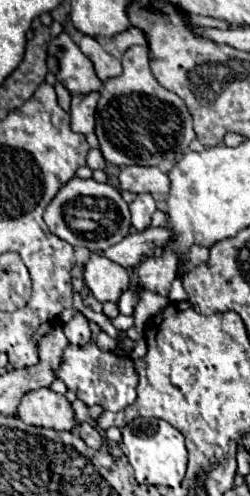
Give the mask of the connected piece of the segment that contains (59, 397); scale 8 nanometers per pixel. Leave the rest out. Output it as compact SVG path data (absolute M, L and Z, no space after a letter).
M50 388L28 392L18 406L18 416L32 426L44 426L54 430L74 430L74 410L64 394Z

